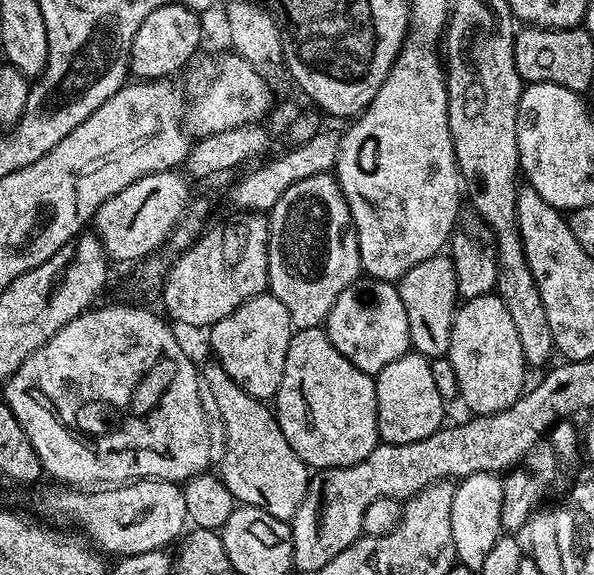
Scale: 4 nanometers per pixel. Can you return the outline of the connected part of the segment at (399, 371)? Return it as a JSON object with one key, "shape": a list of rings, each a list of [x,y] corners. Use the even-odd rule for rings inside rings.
{"shape":[[[416,352],[401,355],[393,364],[385,364],[381,372],[374,375],[375,391],[377,392],[377,412],[379,413],[379,437],[388,446],[397,444],[413,444],[433,436],[444,425],[443,406],[445,399],[433,381],[431,363],[428,359]]]}

